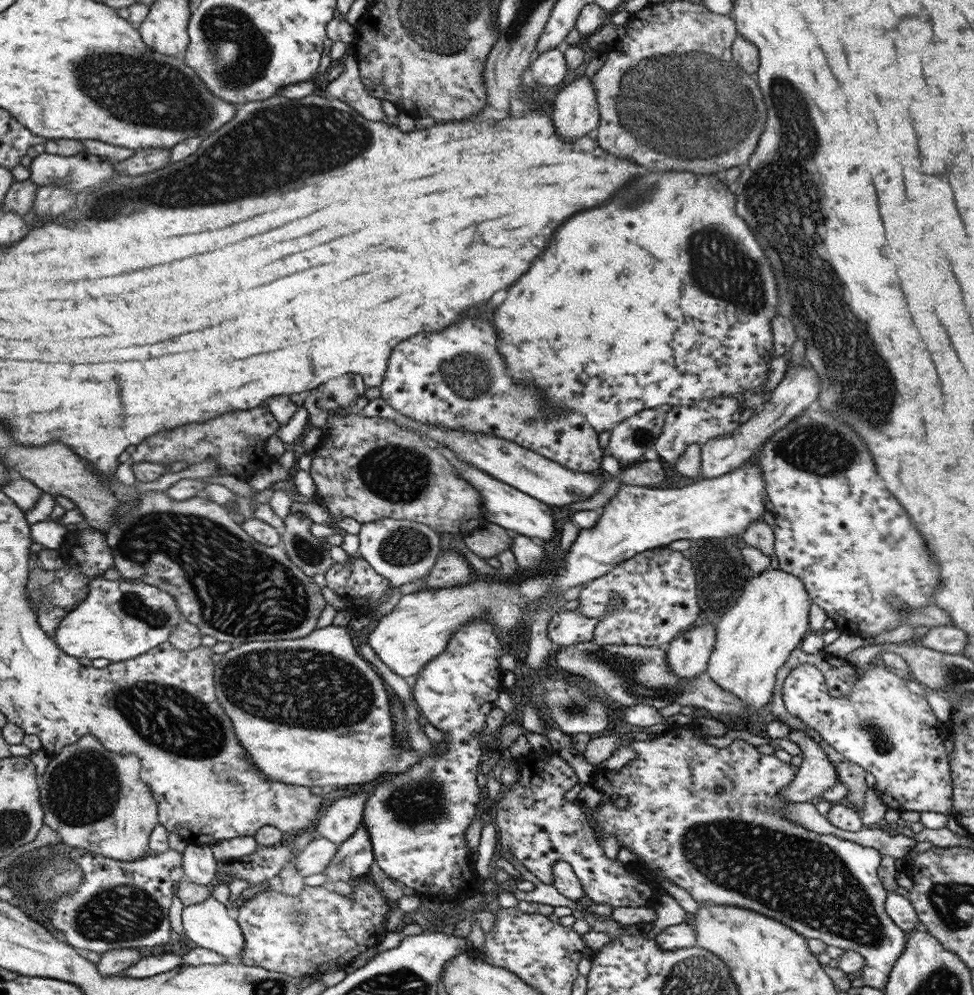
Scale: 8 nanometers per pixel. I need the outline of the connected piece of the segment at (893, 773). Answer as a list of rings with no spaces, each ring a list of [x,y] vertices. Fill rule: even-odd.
[[[800,664],[782,683],[782,700],[791,716],[798,718],[811,730],[820,734],[832,749],[850,762],[862,766],[876,779],[875,791],[885,806],[898,811],[934,811],[947,813],[953,805],[953,782],[949,755],[942,744],[942,724],[934,715],[932,705],[926,697],[911,692],[906,680],[899,678],[890,668],[874,664],[861,669],[862,675],[854,681],[852,693],[846,697],[832,697],[822,671],[814,665]]]

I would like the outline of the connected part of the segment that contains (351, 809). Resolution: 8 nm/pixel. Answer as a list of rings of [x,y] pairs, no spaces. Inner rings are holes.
[[[364,792],[336,799],[319,818],[316,830],[324,838],[342,844],[346,842],[364,820],[364,803],[372,792]]]

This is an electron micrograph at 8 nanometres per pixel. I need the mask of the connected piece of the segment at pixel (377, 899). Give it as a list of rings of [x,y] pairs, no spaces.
[[[363,880],[356,881],[352,894],[348,895],[338,894],[323,885],[305,885],[298,896],[277,891],[260,892],[238,909],[237,922],[245,936],[246,946],[240,953],[241,958],[235,961],[282,972],[292,978],[305,974],[318,978],[326,970],[348,965],[356,956],[378,943],[386,933],[386,918],[393,908],[376,885]]]

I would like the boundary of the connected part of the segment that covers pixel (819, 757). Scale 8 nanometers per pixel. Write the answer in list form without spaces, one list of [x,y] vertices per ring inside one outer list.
[[[792,728],[787,737],[796,742],[802,752],[802,763],[796,768],[794,779],[780,789],[780,798],[788,803],[799,803],[822,796],[823,792],[838,784],[838,774],[826,752],[806,732]]]

